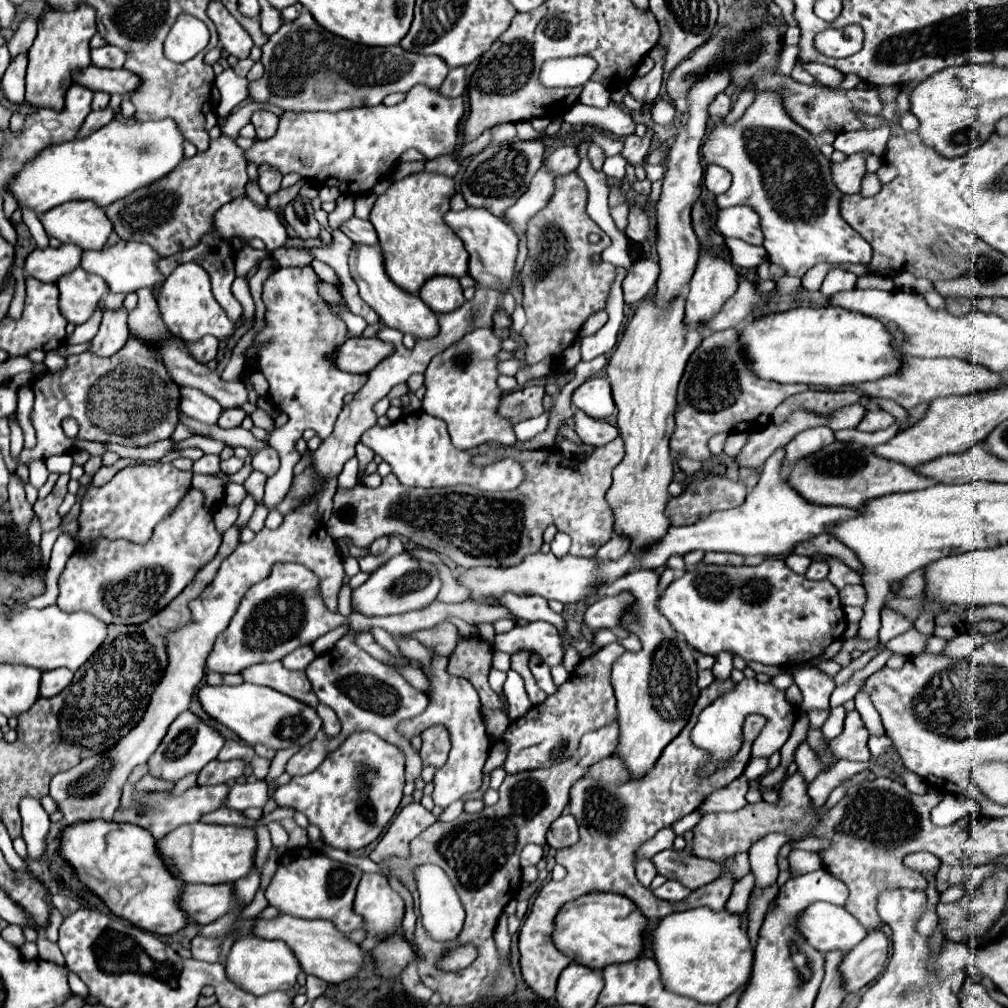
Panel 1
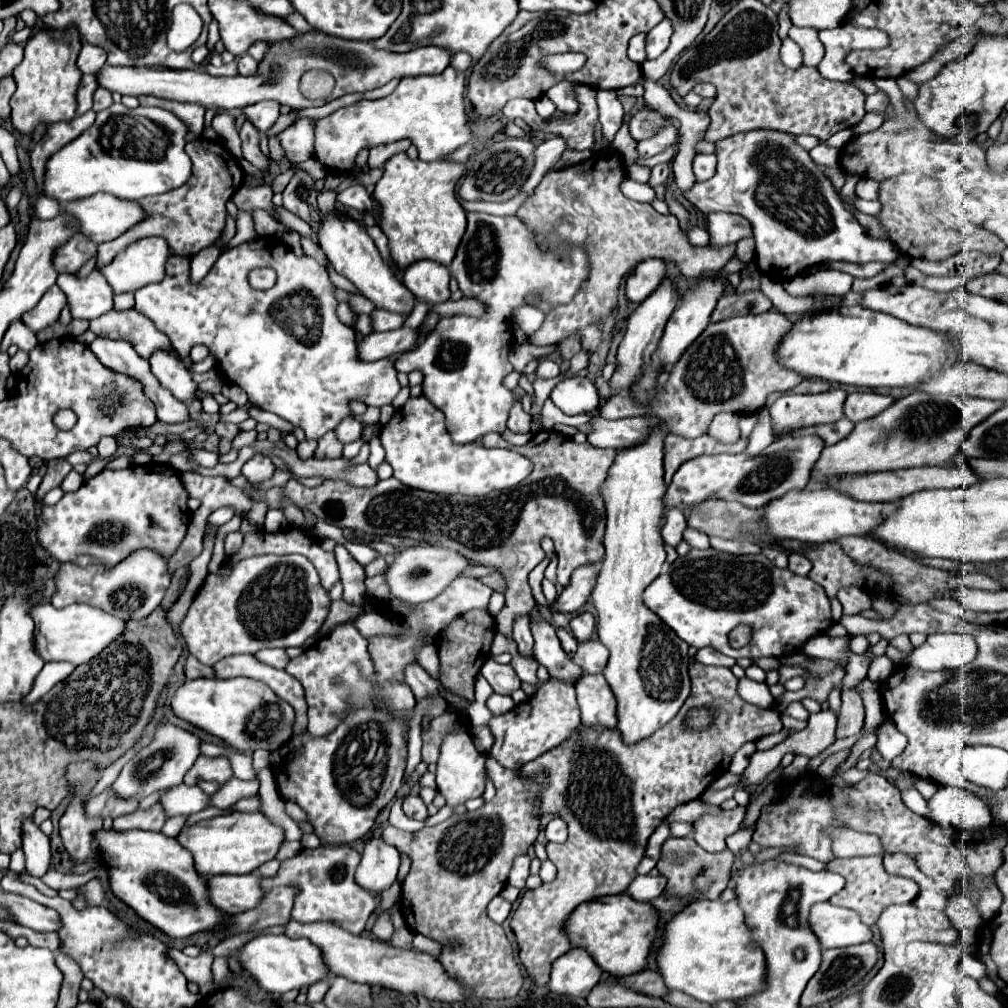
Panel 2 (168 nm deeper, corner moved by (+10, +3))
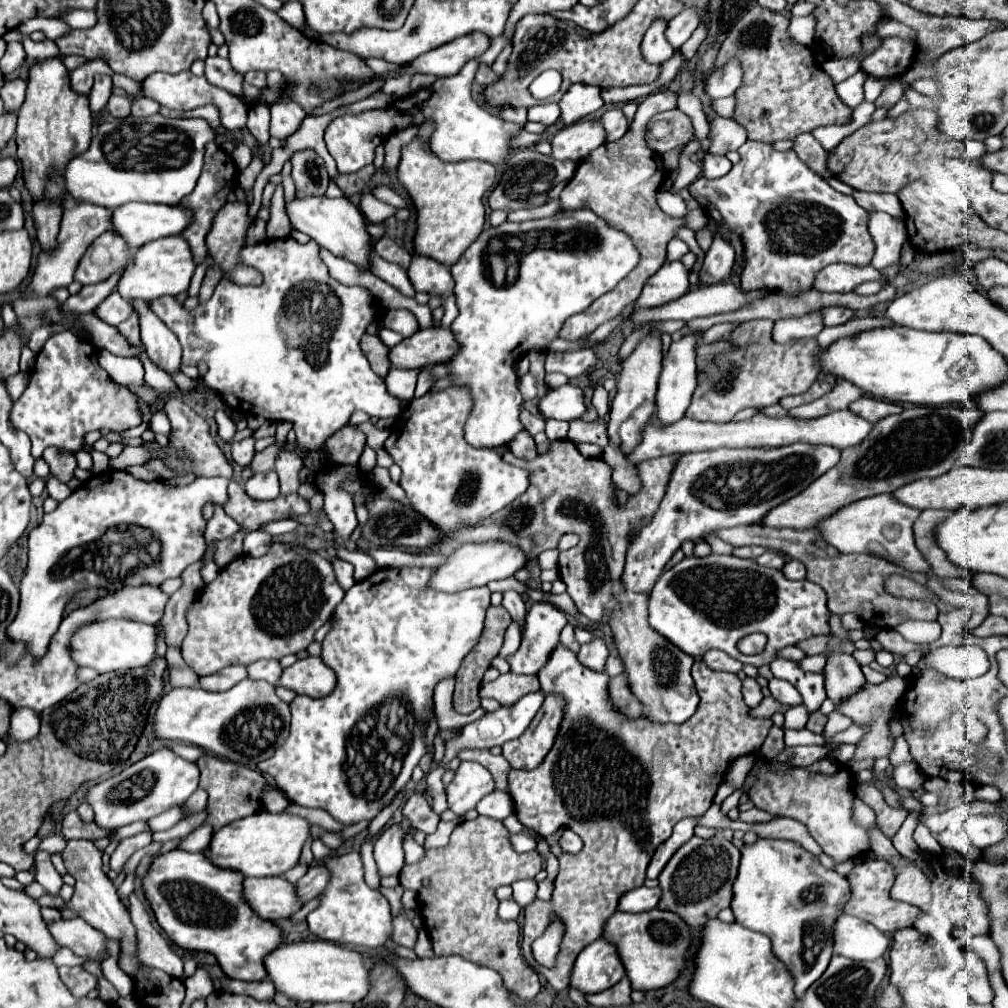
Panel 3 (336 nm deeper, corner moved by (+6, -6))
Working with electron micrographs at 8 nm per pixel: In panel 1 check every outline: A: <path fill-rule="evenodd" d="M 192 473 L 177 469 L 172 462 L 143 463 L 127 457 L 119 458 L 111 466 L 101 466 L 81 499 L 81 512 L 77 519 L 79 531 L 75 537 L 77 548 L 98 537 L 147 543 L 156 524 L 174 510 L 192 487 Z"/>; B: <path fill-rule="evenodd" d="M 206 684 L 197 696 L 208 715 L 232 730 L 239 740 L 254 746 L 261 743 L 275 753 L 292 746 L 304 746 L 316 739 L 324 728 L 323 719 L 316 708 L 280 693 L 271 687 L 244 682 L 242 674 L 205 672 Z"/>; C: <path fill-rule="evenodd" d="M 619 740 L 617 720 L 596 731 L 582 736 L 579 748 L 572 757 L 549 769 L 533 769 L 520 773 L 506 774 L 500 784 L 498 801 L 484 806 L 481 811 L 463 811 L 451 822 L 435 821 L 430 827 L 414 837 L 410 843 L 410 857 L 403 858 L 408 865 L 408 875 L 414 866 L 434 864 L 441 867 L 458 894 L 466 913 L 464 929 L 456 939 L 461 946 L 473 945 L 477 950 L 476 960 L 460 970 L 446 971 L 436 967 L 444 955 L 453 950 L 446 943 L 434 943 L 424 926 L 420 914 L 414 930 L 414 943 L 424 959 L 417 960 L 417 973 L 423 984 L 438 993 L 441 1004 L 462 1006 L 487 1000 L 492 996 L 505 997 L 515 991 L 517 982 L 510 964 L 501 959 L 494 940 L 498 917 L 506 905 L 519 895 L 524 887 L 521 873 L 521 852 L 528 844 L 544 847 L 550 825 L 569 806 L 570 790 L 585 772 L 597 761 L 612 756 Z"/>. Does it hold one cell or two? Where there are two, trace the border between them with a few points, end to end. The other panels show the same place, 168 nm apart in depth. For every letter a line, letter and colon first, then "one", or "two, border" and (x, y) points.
A: two, border (143, 463), (120, 468), (104, 484), (99, 486), (91, 484)
B: two, border (244, 682), (234, 685), (206, 684)
C: one

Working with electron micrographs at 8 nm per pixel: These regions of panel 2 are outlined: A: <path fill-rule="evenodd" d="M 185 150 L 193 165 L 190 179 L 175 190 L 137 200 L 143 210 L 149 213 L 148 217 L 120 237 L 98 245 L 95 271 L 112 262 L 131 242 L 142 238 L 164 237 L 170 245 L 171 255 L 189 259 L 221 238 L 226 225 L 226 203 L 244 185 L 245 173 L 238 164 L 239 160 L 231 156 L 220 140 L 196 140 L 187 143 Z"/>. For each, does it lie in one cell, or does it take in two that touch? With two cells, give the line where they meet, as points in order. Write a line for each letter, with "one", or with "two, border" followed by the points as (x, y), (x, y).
A: one

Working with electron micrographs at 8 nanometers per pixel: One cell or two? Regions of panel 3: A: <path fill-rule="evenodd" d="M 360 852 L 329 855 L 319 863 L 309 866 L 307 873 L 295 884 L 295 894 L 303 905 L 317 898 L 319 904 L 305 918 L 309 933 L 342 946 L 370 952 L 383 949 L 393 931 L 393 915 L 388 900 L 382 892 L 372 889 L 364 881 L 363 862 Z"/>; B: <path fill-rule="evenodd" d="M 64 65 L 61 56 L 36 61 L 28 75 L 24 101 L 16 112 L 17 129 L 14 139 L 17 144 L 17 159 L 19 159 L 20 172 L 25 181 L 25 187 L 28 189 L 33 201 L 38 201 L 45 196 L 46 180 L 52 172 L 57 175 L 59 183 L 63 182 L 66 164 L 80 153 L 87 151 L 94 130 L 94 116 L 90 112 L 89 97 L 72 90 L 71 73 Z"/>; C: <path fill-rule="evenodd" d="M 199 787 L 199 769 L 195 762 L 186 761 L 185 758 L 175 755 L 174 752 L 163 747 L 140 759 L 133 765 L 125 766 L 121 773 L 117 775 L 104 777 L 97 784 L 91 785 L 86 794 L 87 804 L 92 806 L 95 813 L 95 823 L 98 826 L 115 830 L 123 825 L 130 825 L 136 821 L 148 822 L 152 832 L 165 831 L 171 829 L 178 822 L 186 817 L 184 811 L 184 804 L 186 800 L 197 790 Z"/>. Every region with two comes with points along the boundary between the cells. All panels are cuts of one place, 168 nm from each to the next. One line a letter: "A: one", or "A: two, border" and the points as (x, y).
A: two, border (317, 864), (323, 866), (328, 871), (325, 887), (317, 897)
B: one
C: two, border (182, 804), (172, 805), (152, 816), (147, 821)

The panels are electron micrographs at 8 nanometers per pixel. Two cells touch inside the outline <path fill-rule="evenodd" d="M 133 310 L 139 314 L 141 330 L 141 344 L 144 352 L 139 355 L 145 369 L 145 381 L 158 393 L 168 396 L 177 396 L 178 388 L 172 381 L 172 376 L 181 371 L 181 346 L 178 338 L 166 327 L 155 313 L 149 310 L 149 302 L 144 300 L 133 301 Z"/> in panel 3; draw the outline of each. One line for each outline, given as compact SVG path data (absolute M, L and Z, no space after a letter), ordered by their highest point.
M133 301L133 310L139 314L141 344L153 366L174 375L181 371L181 346L178 338L155 313L149 310L149 302Z
M143 352L139 355L145 369L145 381L149 383L158 393L164 393L168 396L177 396L178 388L176 383L172 381L172 376L165 374L165 371L153 366L147 353Z

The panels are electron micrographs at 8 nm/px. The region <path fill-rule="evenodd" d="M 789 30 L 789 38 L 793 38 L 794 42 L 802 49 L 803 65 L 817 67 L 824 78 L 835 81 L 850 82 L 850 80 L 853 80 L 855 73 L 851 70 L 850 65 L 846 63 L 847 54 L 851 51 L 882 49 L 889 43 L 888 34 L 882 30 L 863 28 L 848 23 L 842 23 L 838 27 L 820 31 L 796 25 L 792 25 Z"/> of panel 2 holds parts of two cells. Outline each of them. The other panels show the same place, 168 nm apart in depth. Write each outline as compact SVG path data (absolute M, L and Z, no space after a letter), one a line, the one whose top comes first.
M848 23L820 30L819 38L825 46L825 56L817 69L824 78L843 82L850 82L855 75L846 63L847 54L862 49L882 49L889 43L888 34L882 30Z
M792 25L789 38L800 46L803 55L803 65L817 67L825 56L825 46L819 38L819 31L810 27Z

